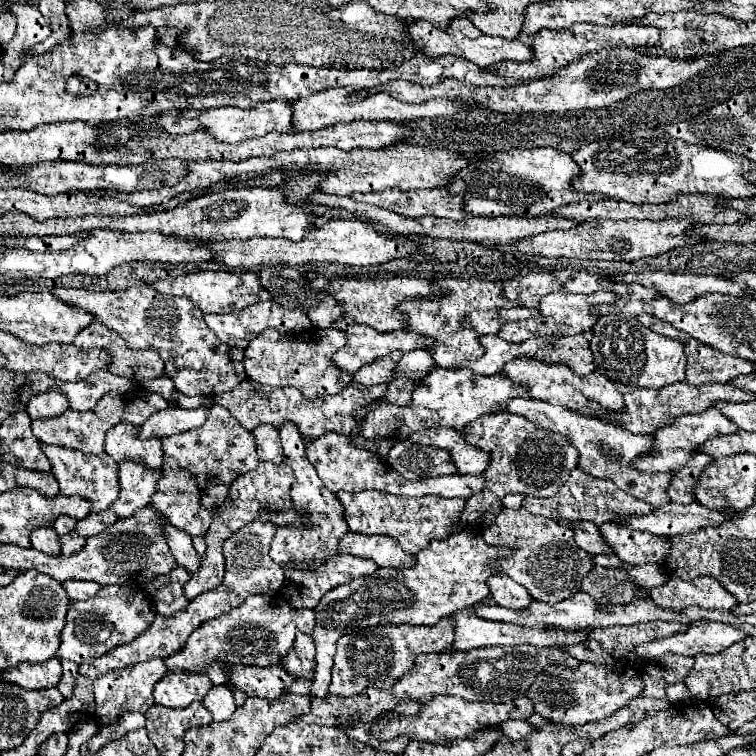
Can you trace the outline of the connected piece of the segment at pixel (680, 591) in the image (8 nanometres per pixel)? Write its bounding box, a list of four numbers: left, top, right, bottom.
[651,576,737,610]

